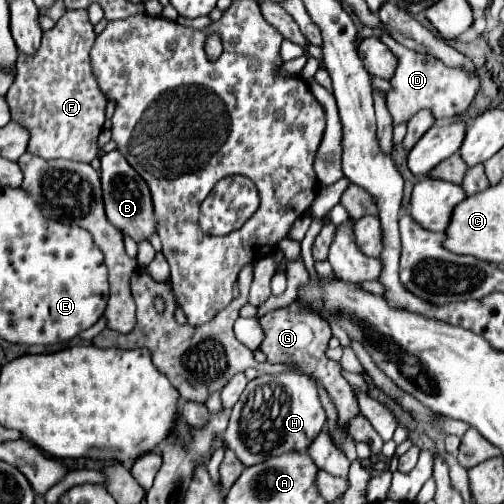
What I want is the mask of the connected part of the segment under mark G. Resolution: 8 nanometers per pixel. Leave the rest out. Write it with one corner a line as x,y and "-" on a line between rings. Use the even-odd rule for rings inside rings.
289,304
285,308
279,308
279,310
273,310
265,316
261,316
259,324
263,326
263,330
267,334
267,338
259,346
261,352
265,352
267,362
269,364
291,364
295,370
317,380
327,390
329,398
333,400
333,404
337,408
337,428
341,432
345,432
347,436
351,436
349,422
361,414
359,402
357,402
353,388
341,374
341,364
329,360
325,354
329,338
331,338
331,328
327,326
327,322
319,322
319,318
315,318
315,314
303,314
303,310
299,310
299,306

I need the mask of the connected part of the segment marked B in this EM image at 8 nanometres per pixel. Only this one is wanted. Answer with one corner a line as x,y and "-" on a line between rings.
117,150
101,156
101,188
103,188
105,216
121,234
133,238
139,244
157,232
157,222
153,218
151,190
147,182
129,166
129,162

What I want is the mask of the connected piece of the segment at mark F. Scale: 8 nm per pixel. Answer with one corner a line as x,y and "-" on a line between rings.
67,10
53,30
43,32
43,40
39,50
33,56
25,56
19,52
17,56
17,78
13,86
7,92
7,104
11,108
11,118
25,124
31,130
31,142
27,146
27,152
53,160
53,158
65,158
75,162
91,162
97,152
97,136
103,130
105,122
105,108
107,108
107,96
99,88
99,82
93,74
89,52
95,44
95,30
87,18
87,10

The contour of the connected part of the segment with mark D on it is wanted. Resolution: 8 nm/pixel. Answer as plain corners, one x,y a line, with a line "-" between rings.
381,34
381,36
385,36
385,44
389,46
389,50
397,58
395,76
389,80
391,90
385,94
385,102
387,102
387,108
391,112
393,126
409,122
423,108
431,110
435,120
441,120
441,118
455,118
471,106
473,98
479,92
477,70
469,72
461,66
457,66
457,68
445,66
441,60
437,60
429,54
421,54
421,52
415,52
415,50
409,50
409,48
401,46
389,34

